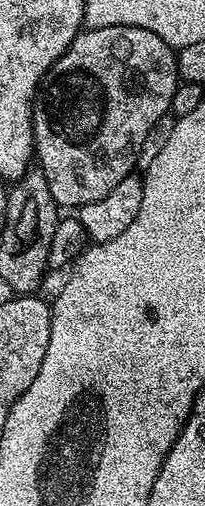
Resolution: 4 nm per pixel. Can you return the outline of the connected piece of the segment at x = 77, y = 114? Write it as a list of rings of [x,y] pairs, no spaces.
[[[109,25],[108,27],[84,29],[79,32],[77,38],[69,45],[69,49],[65,49],[63,56],[48,71],[45,85],[40,86],[33,104],[35,108],[35,155],[37,156],[37,167],[47,179],[49,193],[53,193],[53,201],[59,208],[67,209],[67,207],[72,207],[72,209],[78,209],[89,205],[93,201],[101,201],[101,197],[105,197],[105,193],[109,193],[109,189],[113,189],[117,185],[117,181],[121,181],[136,170],[136,163],[142,151],[145,137],[153,129],[154,123],[170,112],[171,102],[180,82],[179,60],[176,48],[170,47],[165,40],[157,37],[157,33],[153,33],[147,27]]]

